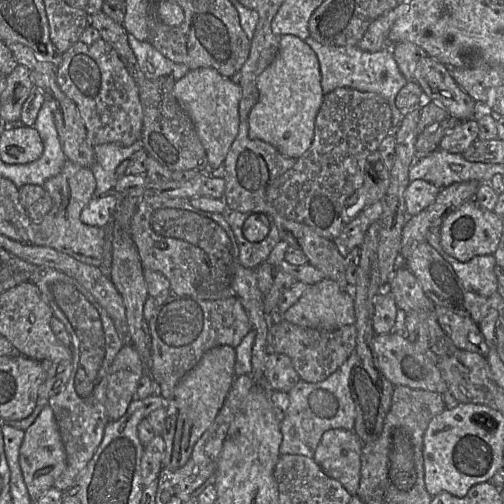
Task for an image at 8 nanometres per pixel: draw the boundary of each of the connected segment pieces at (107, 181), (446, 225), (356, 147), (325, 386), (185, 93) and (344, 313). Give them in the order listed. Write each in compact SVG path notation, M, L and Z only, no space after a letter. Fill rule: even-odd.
M136 141L131 146L108 143L93 147L95 162L91 170L96 181L94 196L104 196L114 188L117 180L122 177L117 176L115 169L122 161L127 160L141 148L140 141Z
M474 199L448 214L440 226L440 244L445 253L460 262L475 256L493 255L502 235L502 221L494 213L479 206Z
M346 87L324 94L315 118L314 135L309 149L296 160L292 168L268 185L267 200L283 217L306 224L318 235L334 241L344 227L341 212L345 201L363 184L367 156L378 150L381 141L391 132L392 113L382 96Z
M354 351L329 377L317 383L300 381L289 391L289 405L280 421L282 441L280 455L302 455L313 458L324 432L331 429L353 430L355 405L350 393L349 379L357 362Z
M210 67L189 70L174 82L173 94L193 122L207 157L207 166L200 174L211 175L224 162L238 132L241 88L231 78Z
M324 278L308 286L297 303L284 312L283 320L300 327L328 331L354 324L352 291Z

